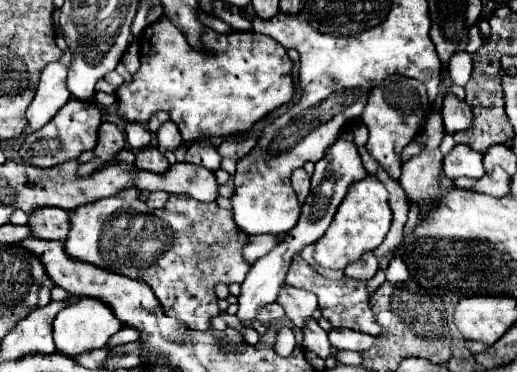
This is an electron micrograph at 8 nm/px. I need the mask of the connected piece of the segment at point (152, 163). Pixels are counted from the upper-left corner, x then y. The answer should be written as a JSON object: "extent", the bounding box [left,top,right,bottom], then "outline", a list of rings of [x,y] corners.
{"extent":[135,147,169,173],"outline":[[[143,147],[135,153],[135,167],[143,171],[153,171],[153,173],[163,173],[169,167],[169,161],[159,153],[157,147]]]}

